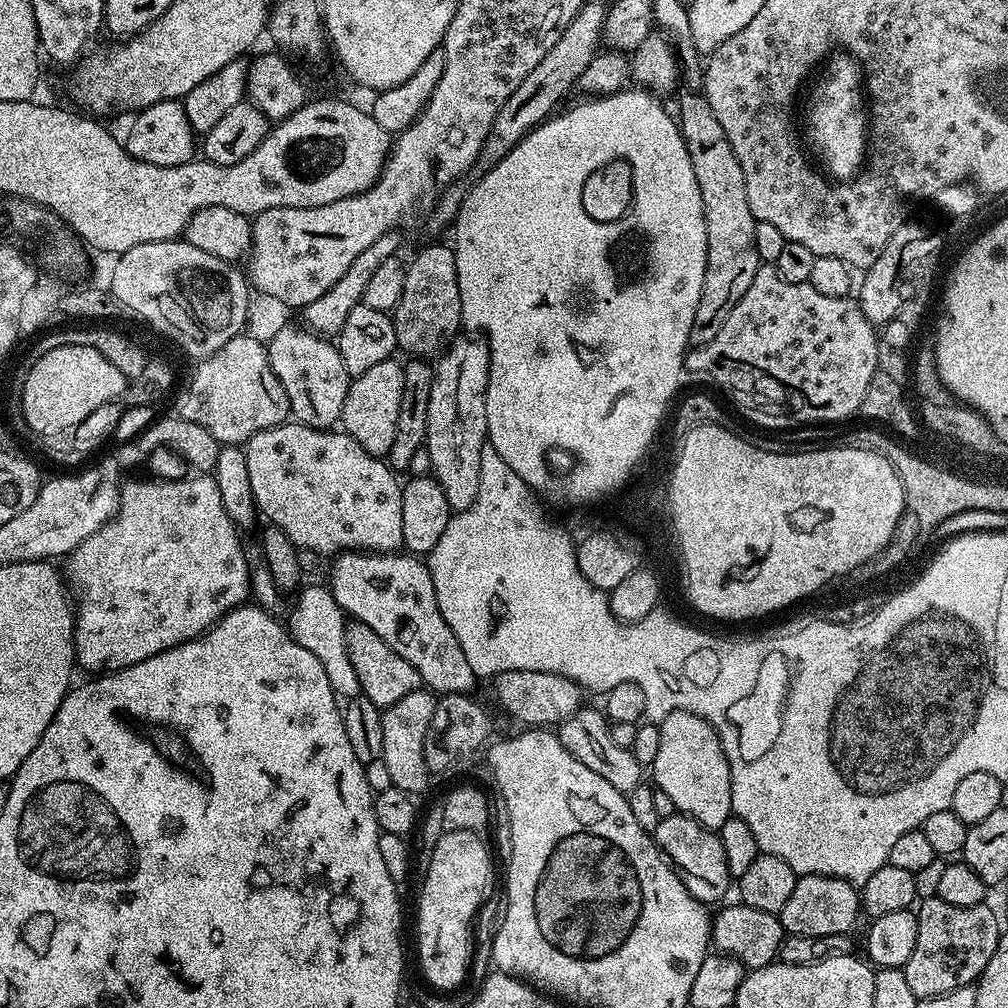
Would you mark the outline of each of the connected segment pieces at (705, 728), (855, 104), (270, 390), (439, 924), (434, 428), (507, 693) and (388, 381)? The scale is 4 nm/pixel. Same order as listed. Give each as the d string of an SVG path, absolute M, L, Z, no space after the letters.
M671 712L665 720L659 721L659 726L662 739L658 758L654 758L650 766L655 787L674 802L677 813L718 830L722 822L733 815L730 766L718 734L702 717L689 712Z
M847 51L838 52L827 57L823 65L824 73L812 88L812 101L808 104L808 140L824 163L823 171L829 177L843 182L852 179L864 167L868 114L860 65Z
M249 334L230 338L222 350L203 357L188 384L179 415L198 422L220 445L243 445L255 432L273 428L289 419L288 395L268 361L268 350Z
M454 830L444 832L441 840L432 848L432 857L428 860L428 873L424 876L424 885L420 888L420 905L416 908L416 948L420 951L420 968L424 971L424 976L436 987L436 990L456 990L460 983L468 976L468 963L472 960L472 924L471 920L480 912L480 907L492 896L492 887L496 884L496 868L492 865L492 852L488 849L485 838L479 832L470 830Z
M480 334L457 335L434 364L426 441L426 456L428 452L434 479L442 486L453 513L465 512L478 498L478 470L488 439L487 389L488 341Z
M506 670L494 677L494 684L501 706L520 723L520 726L531 726L536 730L563 724L566 718L573 716L585 703L585 693L580 685L562 674L538 670Z
M389 358L378 362L378 366L373 366L372 369L366 370L366 374L355 377L348 385L348 393L344 399L344 405L342 406L342 414L340 415L339 423L342 425L343 431L347 432L350 438L354 438L354 442L358 442L358 446L362 446L362 450L366 450L370 456L377 458L387 457L390 446L394 446L394 438L396 437L396 431L398 430L398 410L400 409L400 403L402 402L402 374L404 373L403 367L398 363L395 364L395 359Z

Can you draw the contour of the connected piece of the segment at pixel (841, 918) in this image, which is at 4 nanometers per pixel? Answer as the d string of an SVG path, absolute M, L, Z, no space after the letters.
M801 876L797 879L794 890L786 901L786 906L782 906L782 910L778 915L785 933L790 936L813 936L814 938L842 936L851 933L853 931L851 928L855 926L856 919L861 919L860 893L857 885L851 884L848 880L843 880L842 878L834 878L833 876Z

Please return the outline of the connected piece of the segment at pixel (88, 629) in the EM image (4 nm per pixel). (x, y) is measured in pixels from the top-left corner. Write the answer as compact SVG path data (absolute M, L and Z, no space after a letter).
M192 474L189 480L144 480L141 484L125 483L120 490L120 508L115 516L108 520L86 542L82 542L66 557L68 572L66 584L74 597L74 615L76 617L76 662L88 674L107 674L121 672L123 668L134 666L138 662L146 662L146 658L154 658L154 654L162 654L162 650L170 650L187 640L213 628L227 612L241 607L244 599L249 599L252 587L252 572L248 568L248 556L244 553L244 544L240 541L237 525L232 523L226 514L226 506L222 506L222 497L218 486L211 475Z

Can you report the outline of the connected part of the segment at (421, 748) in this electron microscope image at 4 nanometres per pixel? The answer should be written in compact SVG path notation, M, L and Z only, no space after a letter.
M421 690L406 694L406 698L398 698L394 706L382 712L382 754L387 772L390 774L392 787L419 794L428 784L430 773L426 766L426 730L430 730L430 722L434 718L437 697L431 691Z

